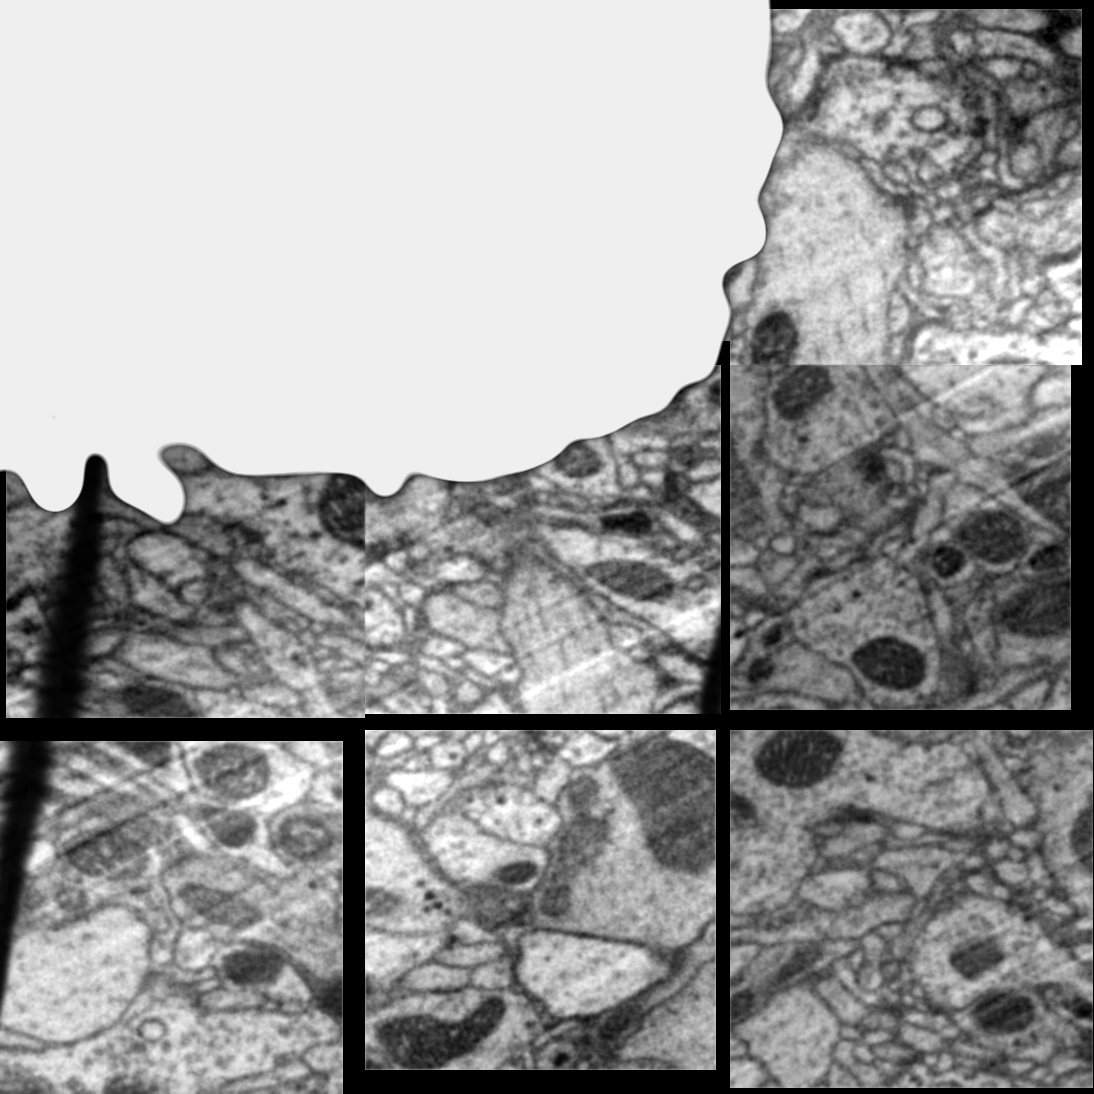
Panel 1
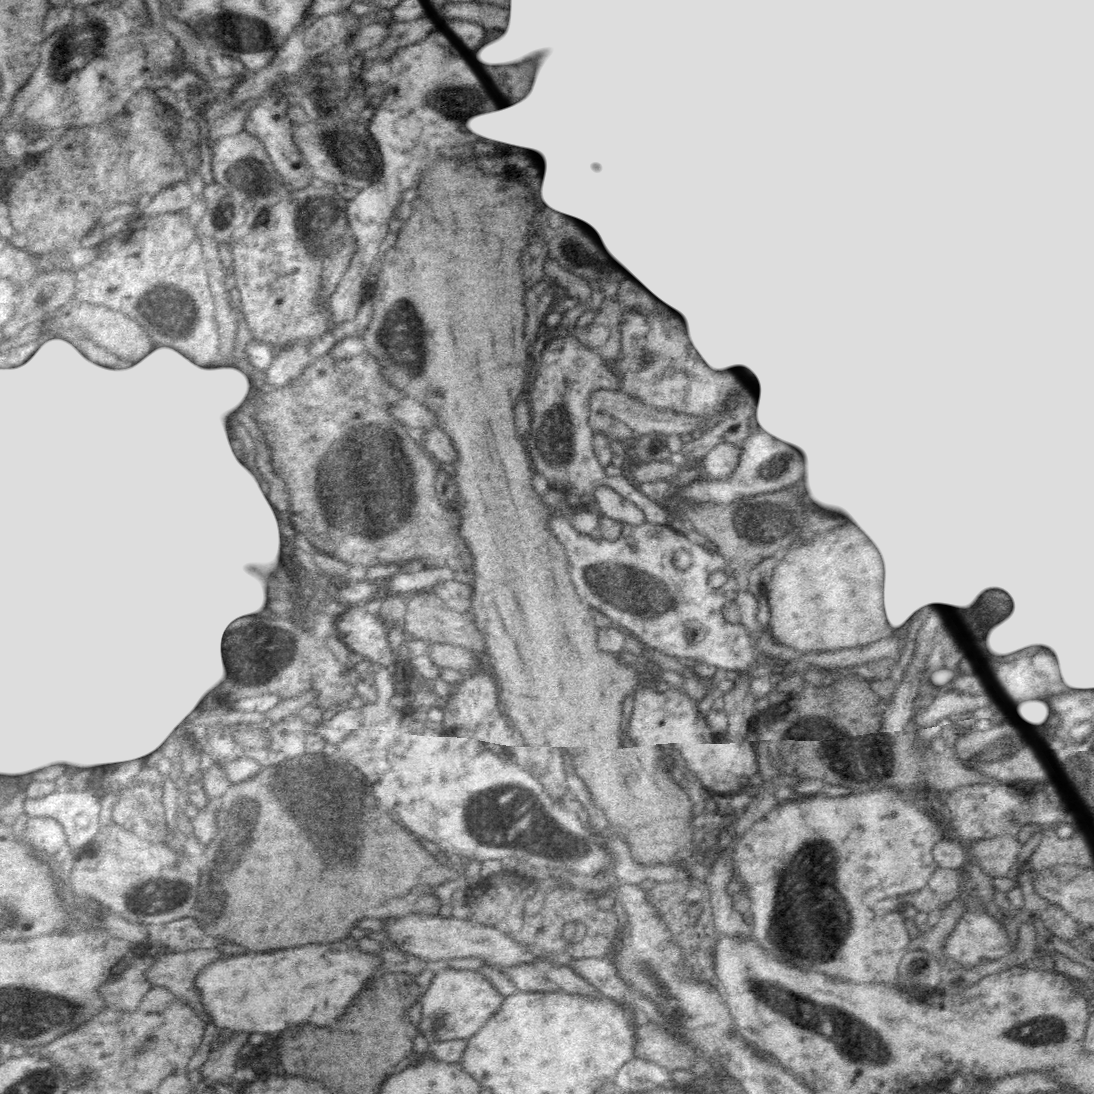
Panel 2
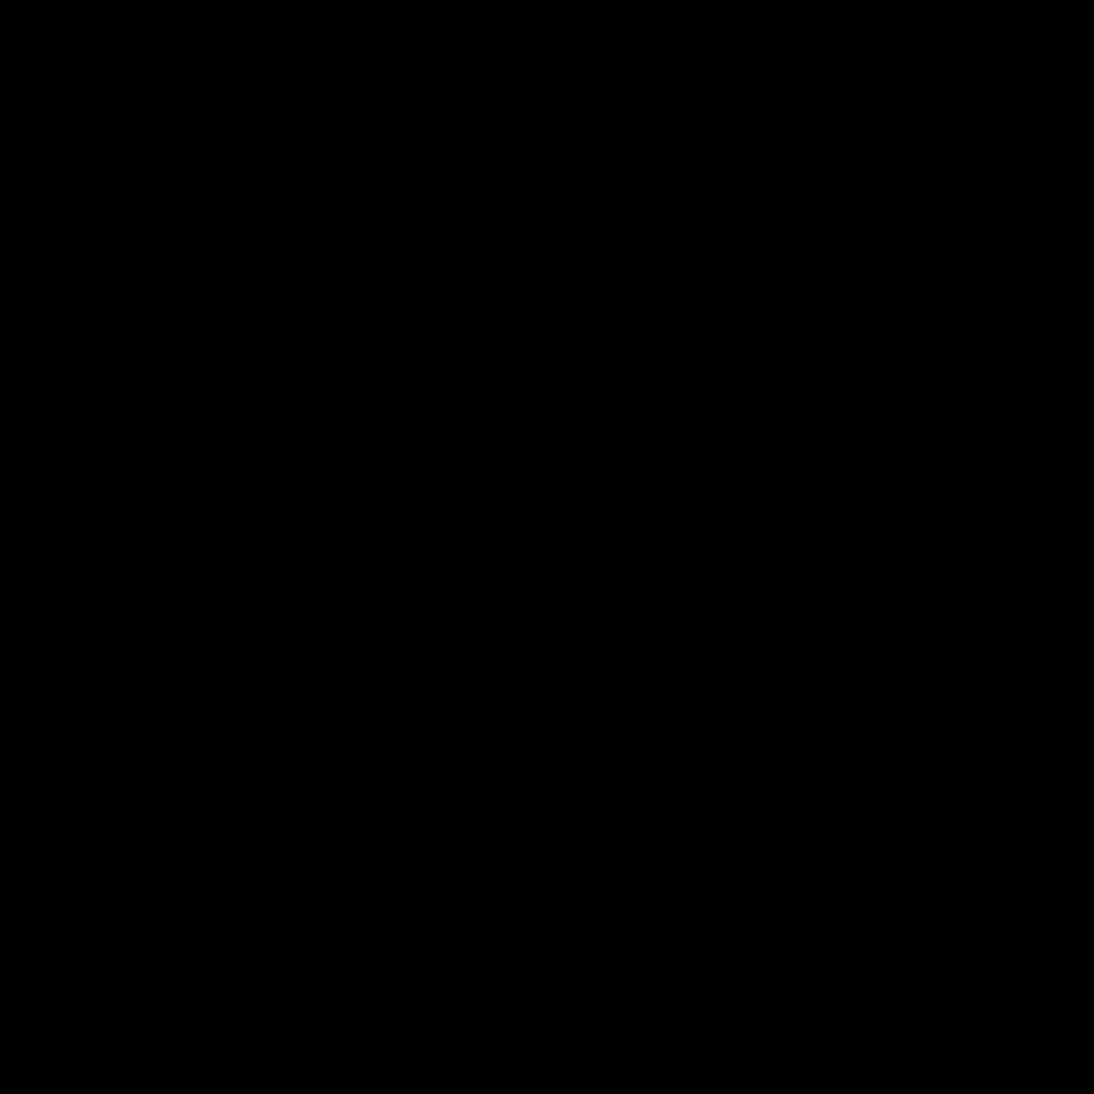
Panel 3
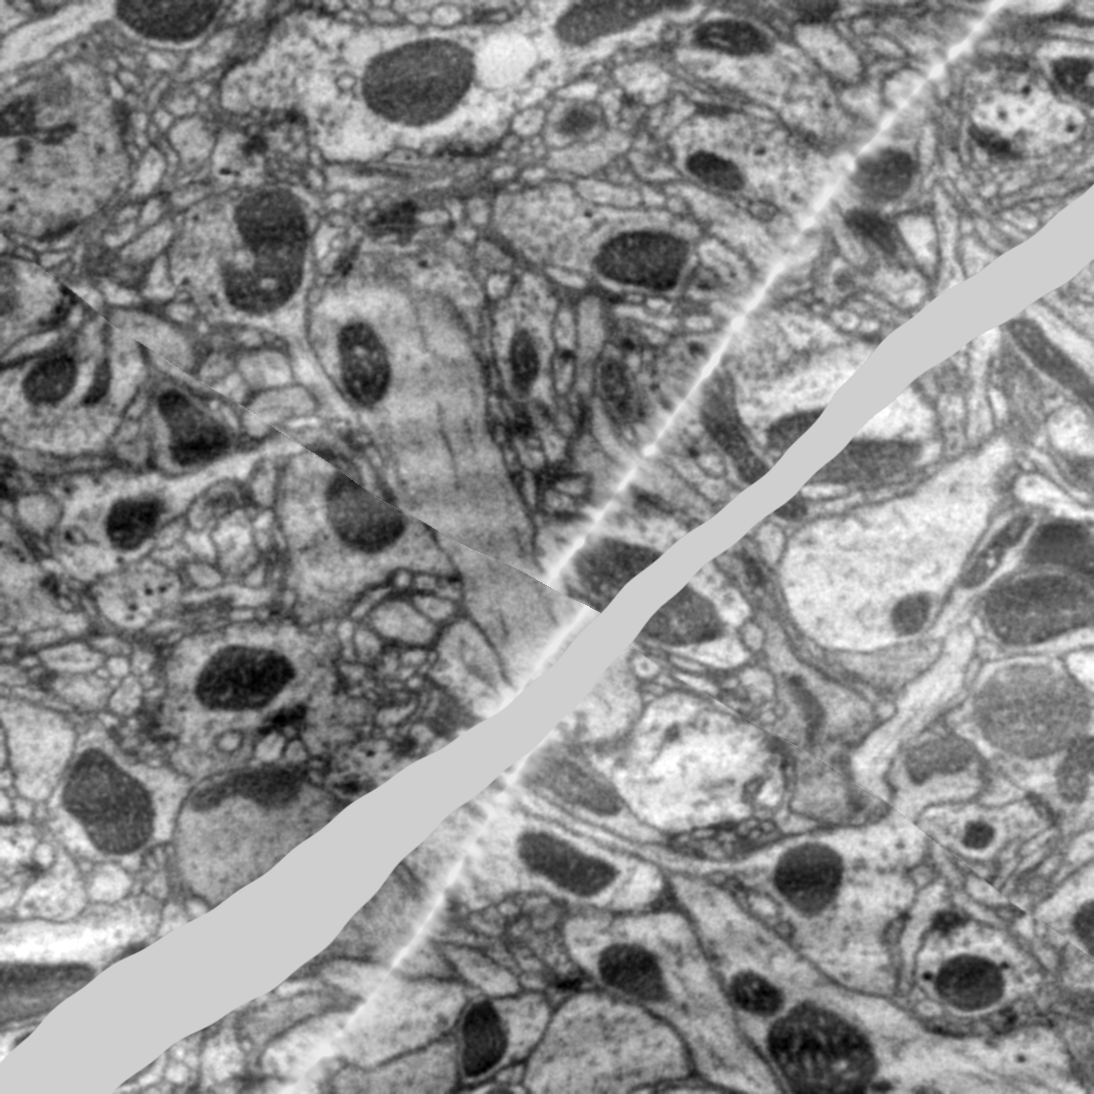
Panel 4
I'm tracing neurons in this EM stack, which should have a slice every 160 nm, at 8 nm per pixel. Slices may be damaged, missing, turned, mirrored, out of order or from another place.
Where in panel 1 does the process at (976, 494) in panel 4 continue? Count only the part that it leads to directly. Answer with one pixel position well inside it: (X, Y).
(59, 986)

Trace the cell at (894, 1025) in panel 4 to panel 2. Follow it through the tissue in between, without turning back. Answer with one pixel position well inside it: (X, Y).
(867, 1049)

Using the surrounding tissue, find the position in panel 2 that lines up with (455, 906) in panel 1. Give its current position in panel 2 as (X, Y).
(118, 928)

